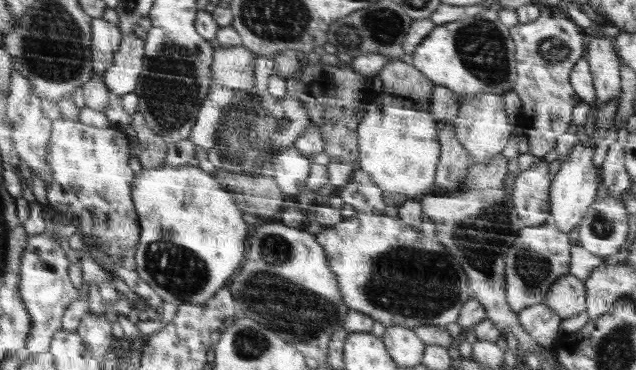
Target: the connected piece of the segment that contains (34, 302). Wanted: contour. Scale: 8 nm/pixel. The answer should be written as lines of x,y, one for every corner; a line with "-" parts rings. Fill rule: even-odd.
46,234
29,235
28,248
21,260
19,292
21,300
26,305
31,318
31,331
23,350
31,354
41,354
50,350
55,334
62,330
62,318
65,310
75,300
88,300
89,294
83,288
77,289
70,280
70,262
67,260
64,248

